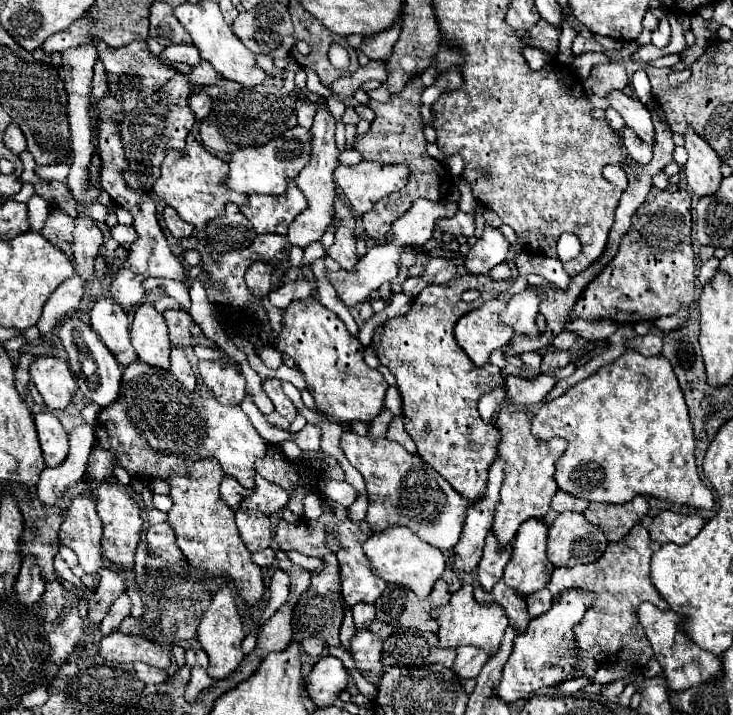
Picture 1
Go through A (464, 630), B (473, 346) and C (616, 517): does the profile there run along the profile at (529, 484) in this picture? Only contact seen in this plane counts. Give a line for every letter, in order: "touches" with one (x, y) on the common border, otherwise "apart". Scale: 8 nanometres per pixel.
A: apart
B: apart
C: apart

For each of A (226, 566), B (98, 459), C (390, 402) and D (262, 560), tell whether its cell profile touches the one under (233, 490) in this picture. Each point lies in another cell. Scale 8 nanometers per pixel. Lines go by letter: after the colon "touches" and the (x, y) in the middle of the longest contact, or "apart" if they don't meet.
A: touches (222, 498)
B: touches (238, 481)
C: apart
D: apart

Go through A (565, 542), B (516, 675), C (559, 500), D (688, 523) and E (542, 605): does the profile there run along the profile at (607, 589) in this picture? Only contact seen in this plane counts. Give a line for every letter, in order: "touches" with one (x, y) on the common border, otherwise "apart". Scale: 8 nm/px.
A: touches (584, 563)
B: touches (582, 618)
C: apart
D: touches (649, 533)
E: touches (550, 591)

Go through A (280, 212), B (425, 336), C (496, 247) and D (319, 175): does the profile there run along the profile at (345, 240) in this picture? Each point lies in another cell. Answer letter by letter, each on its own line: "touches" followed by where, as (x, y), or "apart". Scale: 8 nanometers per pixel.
A: apart
B: apart
C: apart
D: touches (332, 208)

